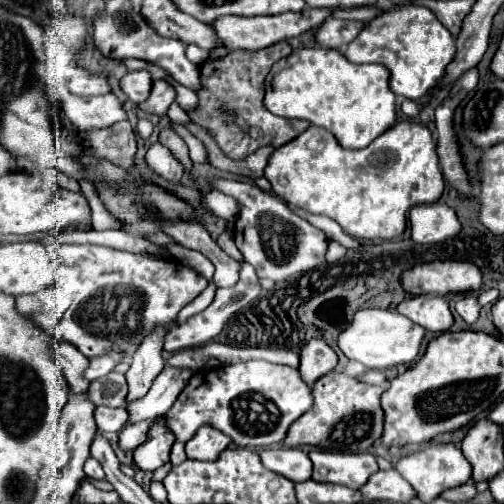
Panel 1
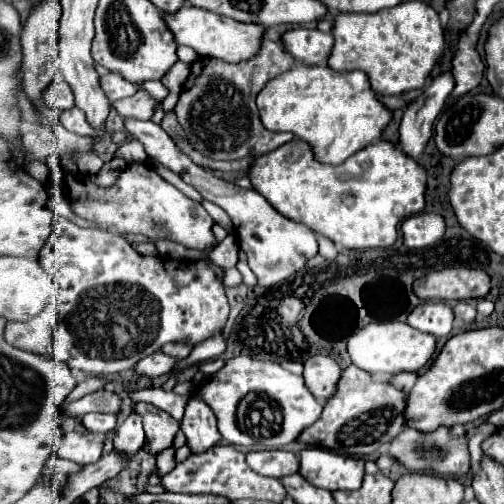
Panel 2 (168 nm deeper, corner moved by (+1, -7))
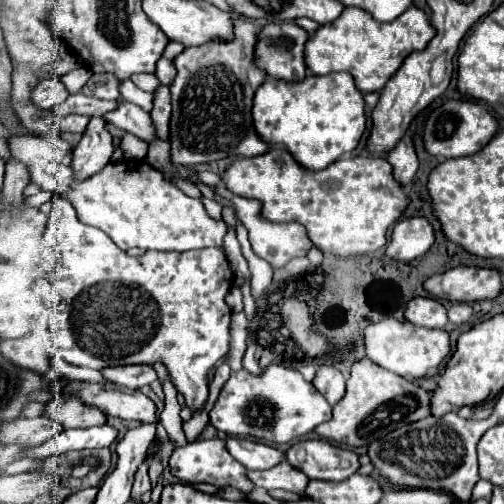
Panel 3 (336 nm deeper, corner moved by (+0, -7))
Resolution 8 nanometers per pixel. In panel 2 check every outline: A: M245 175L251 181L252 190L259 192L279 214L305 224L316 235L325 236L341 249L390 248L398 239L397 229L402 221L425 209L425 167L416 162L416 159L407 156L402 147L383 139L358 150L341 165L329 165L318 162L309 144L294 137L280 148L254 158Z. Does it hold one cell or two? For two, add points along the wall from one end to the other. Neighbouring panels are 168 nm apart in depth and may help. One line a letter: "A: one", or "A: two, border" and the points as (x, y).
A: one

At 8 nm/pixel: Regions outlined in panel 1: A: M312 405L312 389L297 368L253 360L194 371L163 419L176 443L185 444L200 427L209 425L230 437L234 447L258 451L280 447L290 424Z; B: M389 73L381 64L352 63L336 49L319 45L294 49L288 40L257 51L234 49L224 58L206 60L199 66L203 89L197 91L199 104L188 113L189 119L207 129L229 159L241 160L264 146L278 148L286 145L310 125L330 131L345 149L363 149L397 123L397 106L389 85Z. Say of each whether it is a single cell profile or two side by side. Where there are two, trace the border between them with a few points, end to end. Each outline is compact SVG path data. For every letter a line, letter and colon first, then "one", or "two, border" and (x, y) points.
A: one
B: two, border (294, 49), (270, 68), (263, 104), (274, 114), (303, 118), (311, 124)

